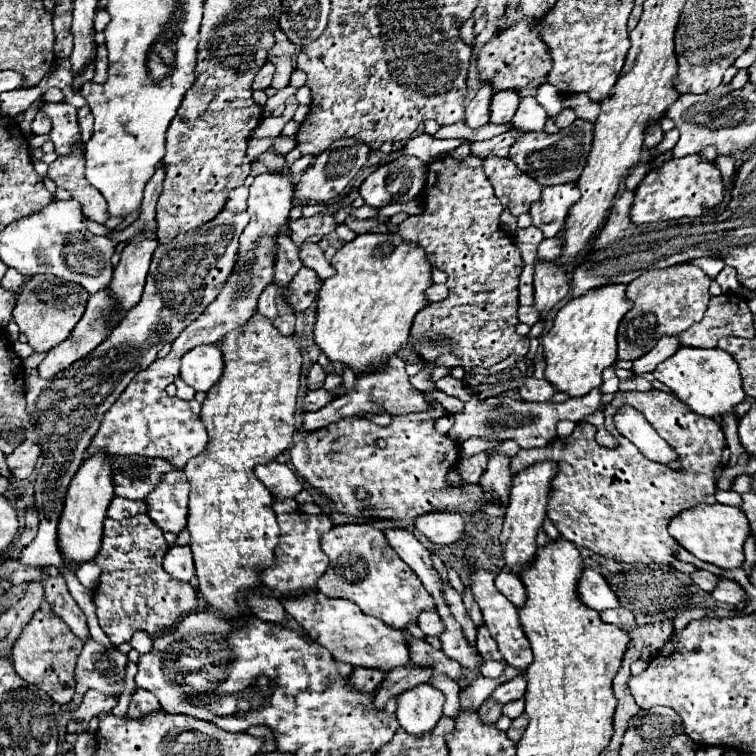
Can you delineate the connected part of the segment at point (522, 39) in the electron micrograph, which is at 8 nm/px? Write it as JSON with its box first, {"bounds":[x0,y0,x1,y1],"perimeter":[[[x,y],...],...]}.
{"bounds":[478,19,552,97],"perimeter":[[[522,19],[502,29],[478,51],[478,77],[494,91],[516,91],[520,97],[536,97],[536,89],[548,81],[550,69],[552,57],[548,55],[548,45],[536,29],[536,21]]]}

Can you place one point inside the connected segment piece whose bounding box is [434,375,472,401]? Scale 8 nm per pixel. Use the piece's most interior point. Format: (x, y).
(449, 385)

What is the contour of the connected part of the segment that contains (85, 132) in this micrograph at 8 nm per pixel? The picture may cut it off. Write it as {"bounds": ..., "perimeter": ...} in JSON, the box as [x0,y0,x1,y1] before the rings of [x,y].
{"bounds":[78,105,92,141],"perimeter":[[[88,105],[78,109],[78,123],[82,129],[82,141],[88,141],[92,137],[92,113],[88,111]]]}

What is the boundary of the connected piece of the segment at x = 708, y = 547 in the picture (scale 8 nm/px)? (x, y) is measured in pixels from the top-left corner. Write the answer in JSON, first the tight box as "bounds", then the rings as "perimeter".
{"bounds":[668,503,750,569],"perimeter":[[[714,503],[714,505],[696,505],[690,507],[688,511],[682,511],[680,515],[676,515],[676,519],[670,521],[668,533],[700,561],[712,563],[720,569],[736,569],[742,567],[744,563],[742,545],[750,535],[750,525],[746,515],[738,507]]]}

